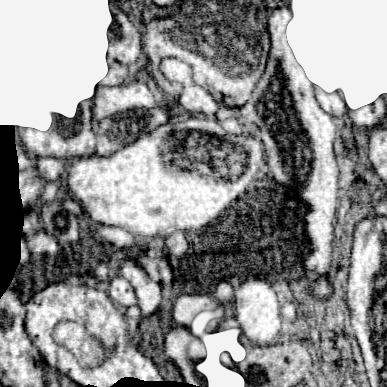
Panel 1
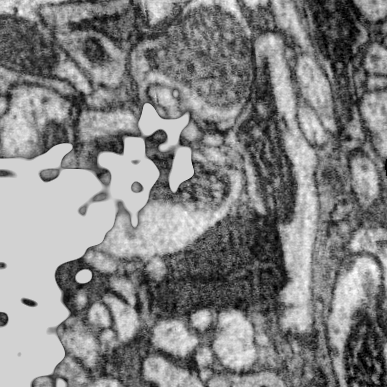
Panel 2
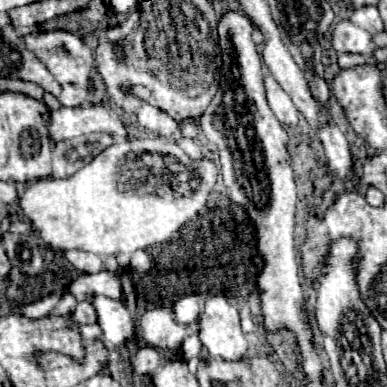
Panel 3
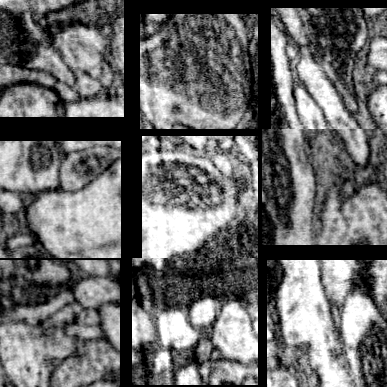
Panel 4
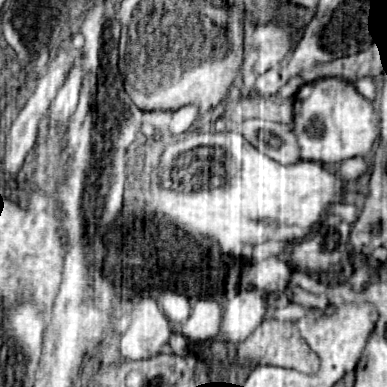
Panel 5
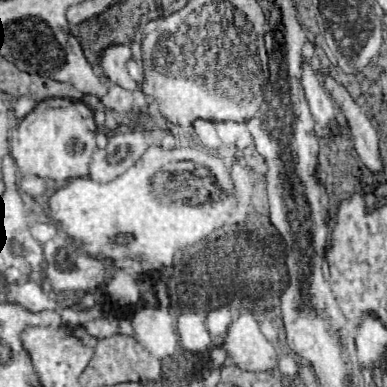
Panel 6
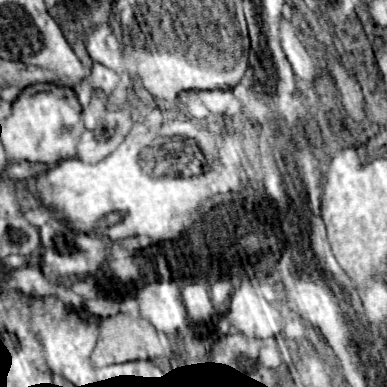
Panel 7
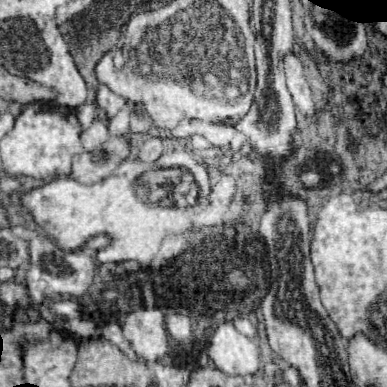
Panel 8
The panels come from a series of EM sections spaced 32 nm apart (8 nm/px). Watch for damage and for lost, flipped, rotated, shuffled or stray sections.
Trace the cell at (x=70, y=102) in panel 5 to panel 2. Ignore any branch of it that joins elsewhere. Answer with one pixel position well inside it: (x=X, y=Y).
(x=309, y=120)

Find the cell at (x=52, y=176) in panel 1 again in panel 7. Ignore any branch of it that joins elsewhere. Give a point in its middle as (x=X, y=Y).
(x=19, y=171)

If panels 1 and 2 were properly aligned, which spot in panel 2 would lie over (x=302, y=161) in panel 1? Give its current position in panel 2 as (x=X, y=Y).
(x=285, y=190)

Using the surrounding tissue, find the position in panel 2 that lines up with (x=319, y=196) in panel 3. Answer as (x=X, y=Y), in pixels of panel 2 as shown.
(x=340, y=216)

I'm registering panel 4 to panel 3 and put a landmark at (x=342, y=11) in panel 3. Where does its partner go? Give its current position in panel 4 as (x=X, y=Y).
(x=376, y=28)

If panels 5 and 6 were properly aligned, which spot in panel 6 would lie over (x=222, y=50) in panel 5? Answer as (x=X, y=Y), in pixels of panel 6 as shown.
(x=164, y=64)

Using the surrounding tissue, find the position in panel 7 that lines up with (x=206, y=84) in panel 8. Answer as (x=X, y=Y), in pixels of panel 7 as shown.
(x=199, y=53)

